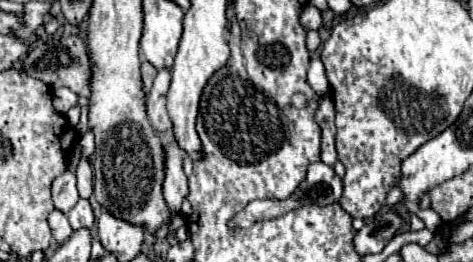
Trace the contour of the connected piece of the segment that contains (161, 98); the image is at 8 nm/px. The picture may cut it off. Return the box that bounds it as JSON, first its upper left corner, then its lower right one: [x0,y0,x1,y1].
[147,69,173,131]

